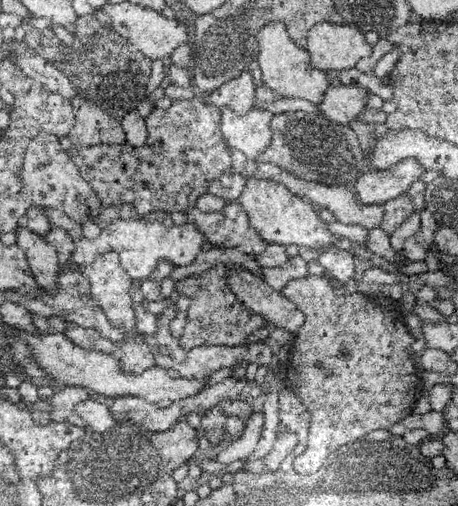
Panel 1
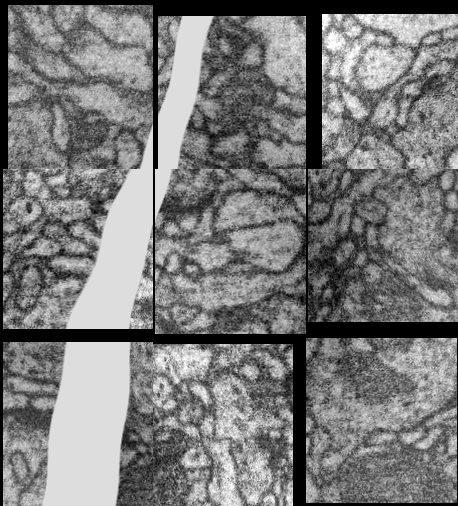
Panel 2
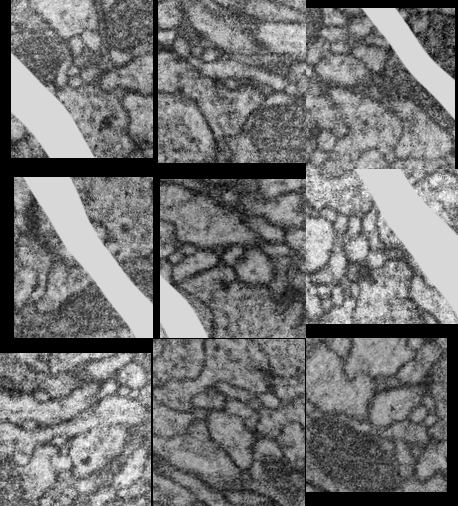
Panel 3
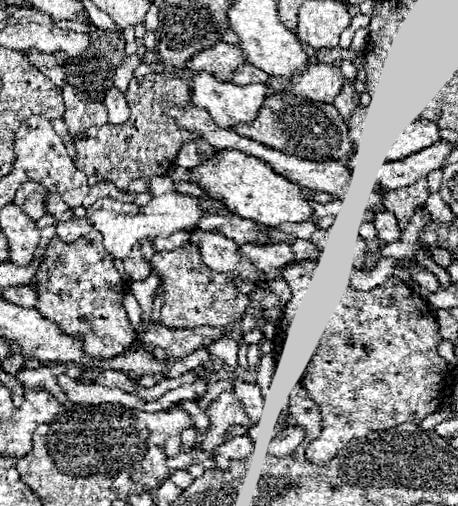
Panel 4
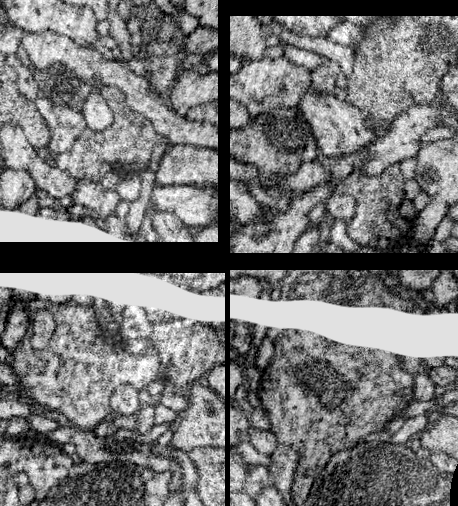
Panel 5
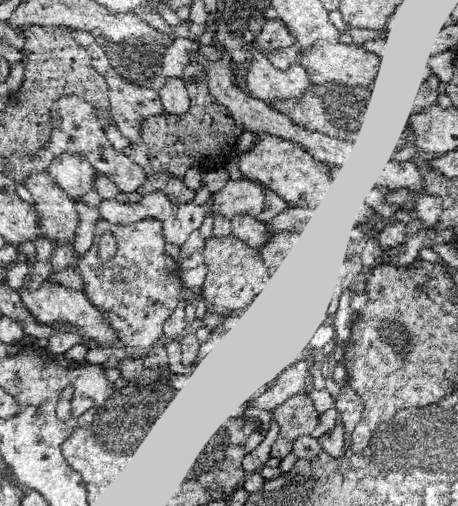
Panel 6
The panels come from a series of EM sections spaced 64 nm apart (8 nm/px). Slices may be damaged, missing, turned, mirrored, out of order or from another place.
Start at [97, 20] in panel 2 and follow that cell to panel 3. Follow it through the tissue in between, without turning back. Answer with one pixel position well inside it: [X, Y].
[70, 13]

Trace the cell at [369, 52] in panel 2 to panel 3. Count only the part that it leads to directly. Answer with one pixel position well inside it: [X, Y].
[381, 355]

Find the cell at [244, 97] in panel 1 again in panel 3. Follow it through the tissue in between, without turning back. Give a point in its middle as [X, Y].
[139, 75]

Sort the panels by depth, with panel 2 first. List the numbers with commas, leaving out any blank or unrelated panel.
2, 5, 6, 4, 1, 3

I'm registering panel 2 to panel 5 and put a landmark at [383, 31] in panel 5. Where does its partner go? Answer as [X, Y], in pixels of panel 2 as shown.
[454, 75]

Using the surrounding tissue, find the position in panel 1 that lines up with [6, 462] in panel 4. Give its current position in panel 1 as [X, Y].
[27, 485]

